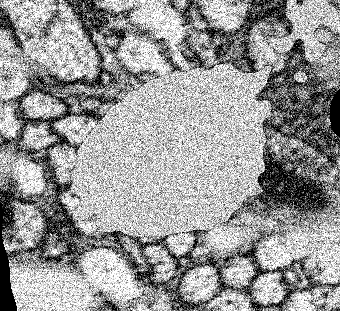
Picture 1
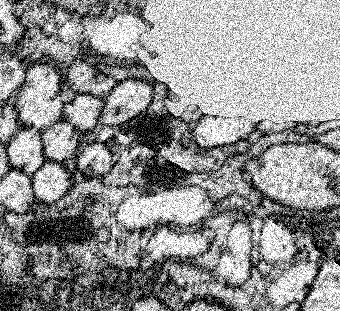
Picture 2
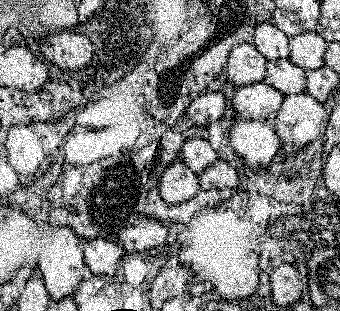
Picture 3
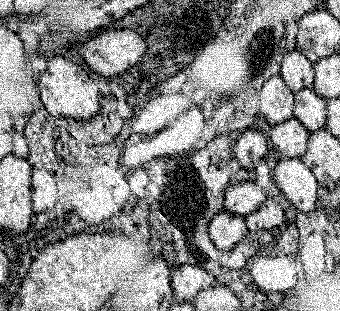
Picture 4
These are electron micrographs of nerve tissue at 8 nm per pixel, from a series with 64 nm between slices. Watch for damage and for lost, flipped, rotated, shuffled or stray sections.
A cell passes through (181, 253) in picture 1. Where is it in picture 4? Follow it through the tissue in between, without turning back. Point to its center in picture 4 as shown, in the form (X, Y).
(243, 199)

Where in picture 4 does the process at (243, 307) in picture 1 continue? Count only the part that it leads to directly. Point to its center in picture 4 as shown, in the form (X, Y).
(327, 158)

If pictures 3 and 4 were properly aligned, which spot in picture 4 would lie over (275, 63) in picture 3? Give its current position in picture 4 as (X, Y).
(300, 91)

